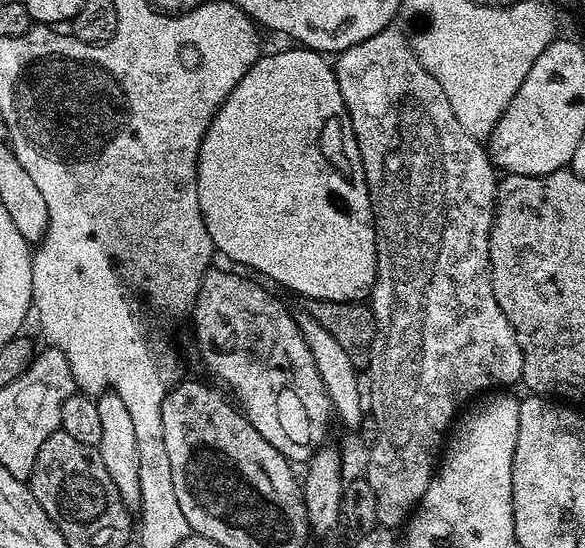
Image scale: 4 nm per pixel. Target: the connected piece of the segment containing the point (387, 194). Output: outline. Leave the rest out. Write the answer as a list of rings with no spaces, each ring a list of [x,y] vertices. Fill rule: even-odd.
[[[389,27],[378,35],[350,47],[346,52],[335,58],[334,68],[338,79],[338,91],[342,91],[342,99],[346,103],[346,111],[352,120],[354,135],[358,143],[358,151],[362,159],[362,167],[368,184],[368,194],[372,204],[372,220],[376,227],[376,282],[370,294],[370,306],[373,319],[376,320],[376,335],[369,347],[366,375],[372,384],[370,394],[370,414],[378,424],[378,438],[371,445],[368,453],[368,479],[378,501],[377,517],[383,528],[396,529],[400,523],[405,524],[409,515],[419,504],[426,487],[436,473],[439,457],[446,441],[447,433],[461,407],[467,406],[477,395],[485,391],[496,391],[501,387],[512,387],[524,376],[522,371],[522,350],[516,338],[510,319],[498,307],[492,290],[492,274],[488,272],[490,259],[490,231],[492,216],[496,214],[496,187],[498,173],[492,164],[488,150],[477,138],[464,130],[462,123],[454,115],[454,107],[450,107],[450,99],[446,99],[446,91],[434,79],[426,67],[417,59],[412,50],[412,43],[399,28]]]

